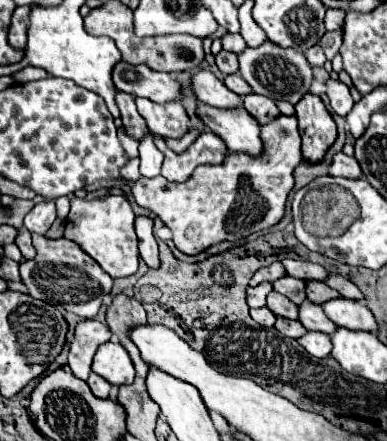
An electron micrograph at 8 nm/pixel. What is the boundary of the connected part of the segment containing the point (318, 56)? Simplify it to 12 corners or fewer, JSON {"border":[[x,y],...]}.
{"border":[[319,44],[307,48],[305,58],[313,66],[325,64],[325,54]]}

